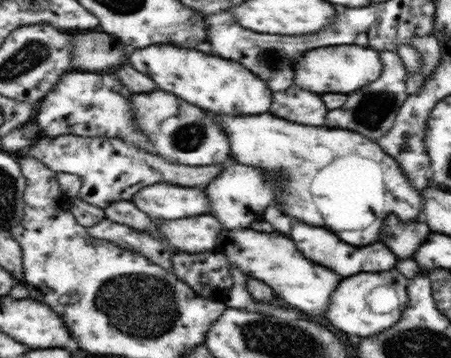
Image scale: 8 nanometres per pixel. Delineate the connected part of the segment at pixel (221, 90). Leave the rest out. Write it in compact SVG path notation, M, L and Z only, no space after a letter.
M157 44L149 48L139 48L129 60L133 68L153 76L159 88L173 92L182 100L196 105L204 111L217 115L251 116L263 114L271 106L271 90L265 81L237 61L218 57L206 48L179 48L173 44Z

